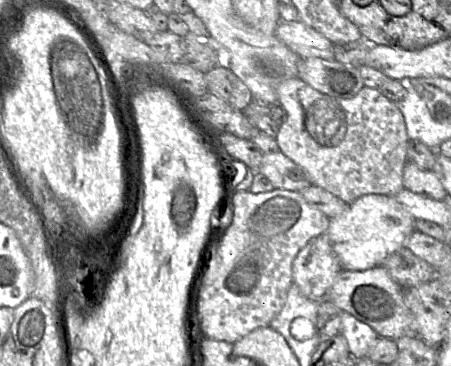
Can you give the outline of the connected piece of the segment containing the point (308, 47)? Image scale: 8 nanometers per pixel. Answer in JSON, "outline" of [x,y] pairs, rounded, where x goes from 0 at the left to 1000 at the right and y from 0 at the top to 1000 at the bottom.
{"outline":[[[621,52],[608,96],[665,158],[743,164],[741,120],[667,57],[632,60]]]}

